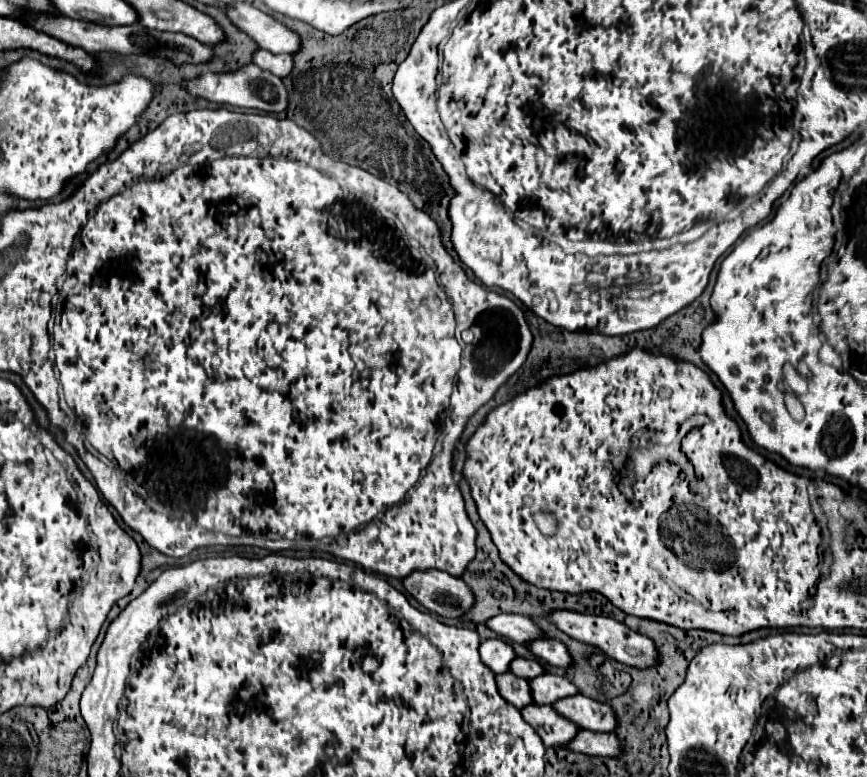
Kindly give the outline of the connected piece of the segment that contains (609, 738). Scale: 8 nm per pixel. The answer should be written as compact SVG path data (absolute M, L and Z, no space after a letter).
M582 730L570 742L568 750L590 754L590 756L620 756L622 754L622 744L620 744L618 736L614 736L614 732L602 734L602 732Z

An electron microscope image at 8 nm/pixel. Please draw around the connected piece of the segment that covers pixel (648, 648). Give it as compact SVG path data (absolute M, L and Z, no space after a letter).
M556 610L550 620L562 630L566 632L570 638L576 638L584 644L596 646L600 648L604 654L608 654L610 658L626 664L626 666L634 666L634 668L652 668L654 664L658 664L658 650L656 644L644 636L638 634L634 630L630 630L628 626L612 620L612 618L604 618L604 616L592 616L592 614L580 614L580 612L568 612L568 610Z

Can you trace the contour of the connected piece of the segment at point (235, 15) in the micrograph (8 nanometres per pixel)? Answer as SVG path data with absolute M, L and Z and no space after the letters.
M240 2L234 8L226 10L230 20L244 30L250 38L258 42L260 48L266 48L274 54L294 54L300 50L300 34L274 20L270 14L264 14L252 4Z

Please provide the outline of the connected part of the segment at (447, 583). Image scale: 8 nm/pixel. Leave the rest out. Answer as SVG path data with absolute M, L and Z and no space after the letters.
M412 572L402 582L424 608L442 618L460 618L474 606L470 588L446 572Z

